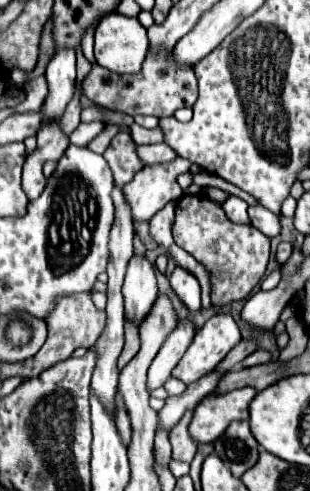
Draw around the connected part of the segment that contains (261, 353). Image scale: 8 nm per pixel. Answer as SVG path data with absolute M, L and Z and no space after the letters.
M260 348L254 354L250 354L248 358L244 358L244 362L240 362L238 368L250 368L250 366L256 366L256 364L266 364L266 362L270 362L270 352Z

